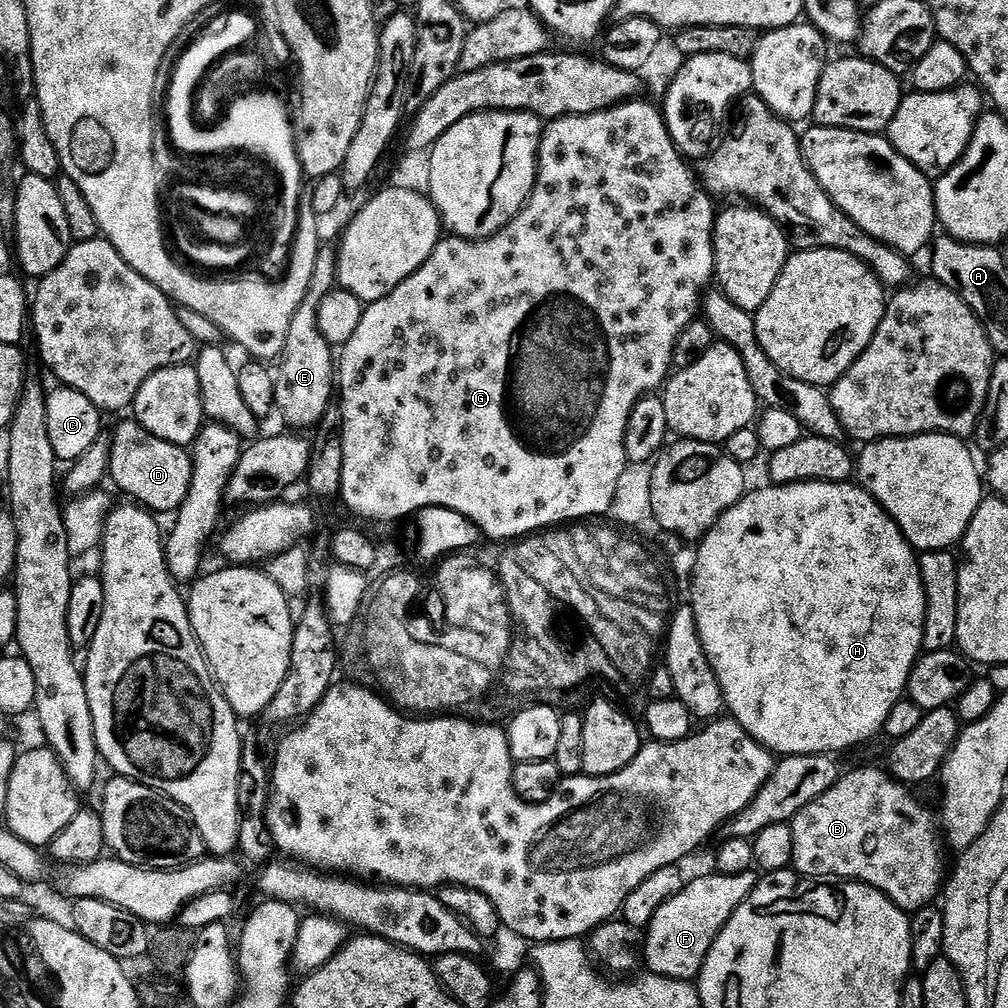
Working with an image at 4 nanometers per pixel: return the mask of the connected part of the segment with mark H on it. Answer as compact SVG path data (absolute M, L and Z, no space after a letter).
M811 480L805 484L777 484L767 487L760 488L757 492L749 491L733 508L726 510L726 514L722 514L722 518L718 518L716 525L704 536L703 540L699 541L697 548L700 549L694 552L694 577L690 582L690 585L692 584L690 607L694 610L698 634L702 638L702 646L706 650L710 666L718 678L718 686L722 686L724 707L727 715L731 719L737 720L763 748L767 748L769 752L779 754L781 757L805 756L806 754L837 754L836 752L844 752L847 748L856 748L859 744L864 744L867 740L874 739L876 735L879 737L884 731L884 723L890 714L890 710L894 710L894 706L898 701L905 699L908 691L908 679L914 670L917 660L922 655L924 646L926 594L924 593L924 583L920 577L918 552L917 549L908 543L908 539L904 537L902 530L893 522L886 509L865 488L860 487L859 483L823 484L817 480Z

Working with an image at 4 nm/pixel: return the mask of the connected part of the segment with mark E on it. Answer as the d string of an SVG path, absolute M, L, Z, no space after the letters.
M321 247L318 262L314 262L314 278L310 278L310 290L302 300L302 306L298 306L294 322L290 322L290 334L286 334L283 359L279 361L280 372L278 368L276 376L276 406L279 415L284 415L285 422L292 430L311 429L319 424L322 414L326 414L334 400L334 348L326 342L326 338L322 338L322 330L318 326L318 306L322 306L322 298L326 298L326 294L337 287L337 259L335 247Z

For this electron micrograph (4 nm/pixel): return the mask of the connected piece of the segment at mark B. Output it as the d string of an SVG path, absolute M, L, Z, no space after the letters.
M883 767L880 768L856 768L853 772L845 771L843 775L841 775L840 781L830 790L826 790L826 794L822 794L822 798L810 802L810 806L803 808L803 810L790 821L792 833L794 834L794 858L792 859L792 868L805 878L839 878L844 882L869 884L871 888L876 888L883 896L894 901L903 912L911 914L920 908L929 907L929 905L935 901L932 899L934 899L935 896L937 899L937 897L941 895L942 885L946 880L946 874L945 876L943 874L944 860L940 857L940 840L936 837L938 824L934 819L933 813L931 816L931 814L908 793L911 791L909 791L905 785L893 779Z

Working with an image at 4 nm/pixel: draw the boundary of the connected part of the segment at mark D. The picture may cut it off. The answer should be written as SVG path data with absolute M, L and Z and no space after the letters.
M128 418L113 433L108 470L110 480L128 495L125 497L153 514L175 514L179 512L182 502L186 502L186 494L190 490L192 457L188 448L162 442L162 438L154 438L154 434L147 432L135 418Z

